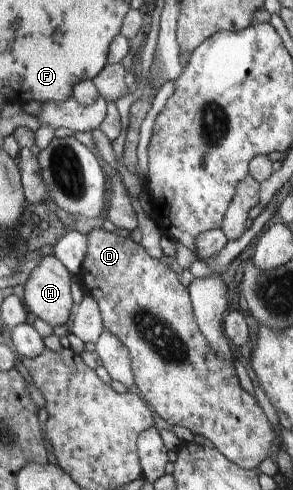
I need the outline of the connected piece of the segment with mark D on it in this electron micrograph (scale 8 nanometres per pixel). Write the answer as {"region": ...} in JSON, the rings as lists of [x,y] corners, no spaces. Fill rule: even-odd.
{"region":[[[96,229],[92,230],[87,235],[87,252],[85,252],[85,258],[83,258],[83,264],[81,264],[81,266],[82,272],[80,278],[82,279],[81,284],[85,288],[85,293],[91,295],[93,300],[97,302],[105,330],[109,330],[111,334],[115,334],[115,336],[123,342],[123,346],[129,350],[129,358],[131,358],[131,366],[134,374],[134,383],[141,391],[141,397],[144,401],[149,404],[165,422],[171,424],[171,426],[183,426],[193,434],[199,434],[200,436],[207,438],[209,442],[213,442],[215,448],[217,448],[227,460],[230,460],[233,464],[237,464],[237,466],[240,466],[242,469],[254,470],[263,462],[263,460],[265,460],[265,458],[273,457],[275,459],[275,455],[269,454],[270,448],[277,437],[275,427],[263,413],[257,399],[245,391],[239,384],[234,364],[225,362],[225,360],[221,360],[221,358],[215,356],[213,348],[209,346],[207,338],[201,334],[201,331],[197,326],[188,288],[181,284],[179,281],[180,278],[168,265],[163,264],[159,259],[151,257],[141,243],[131,240],[130,236],[121,236],[121,234],[118,233],[114,234],[113,232],[105,232],[105,230]]]}

